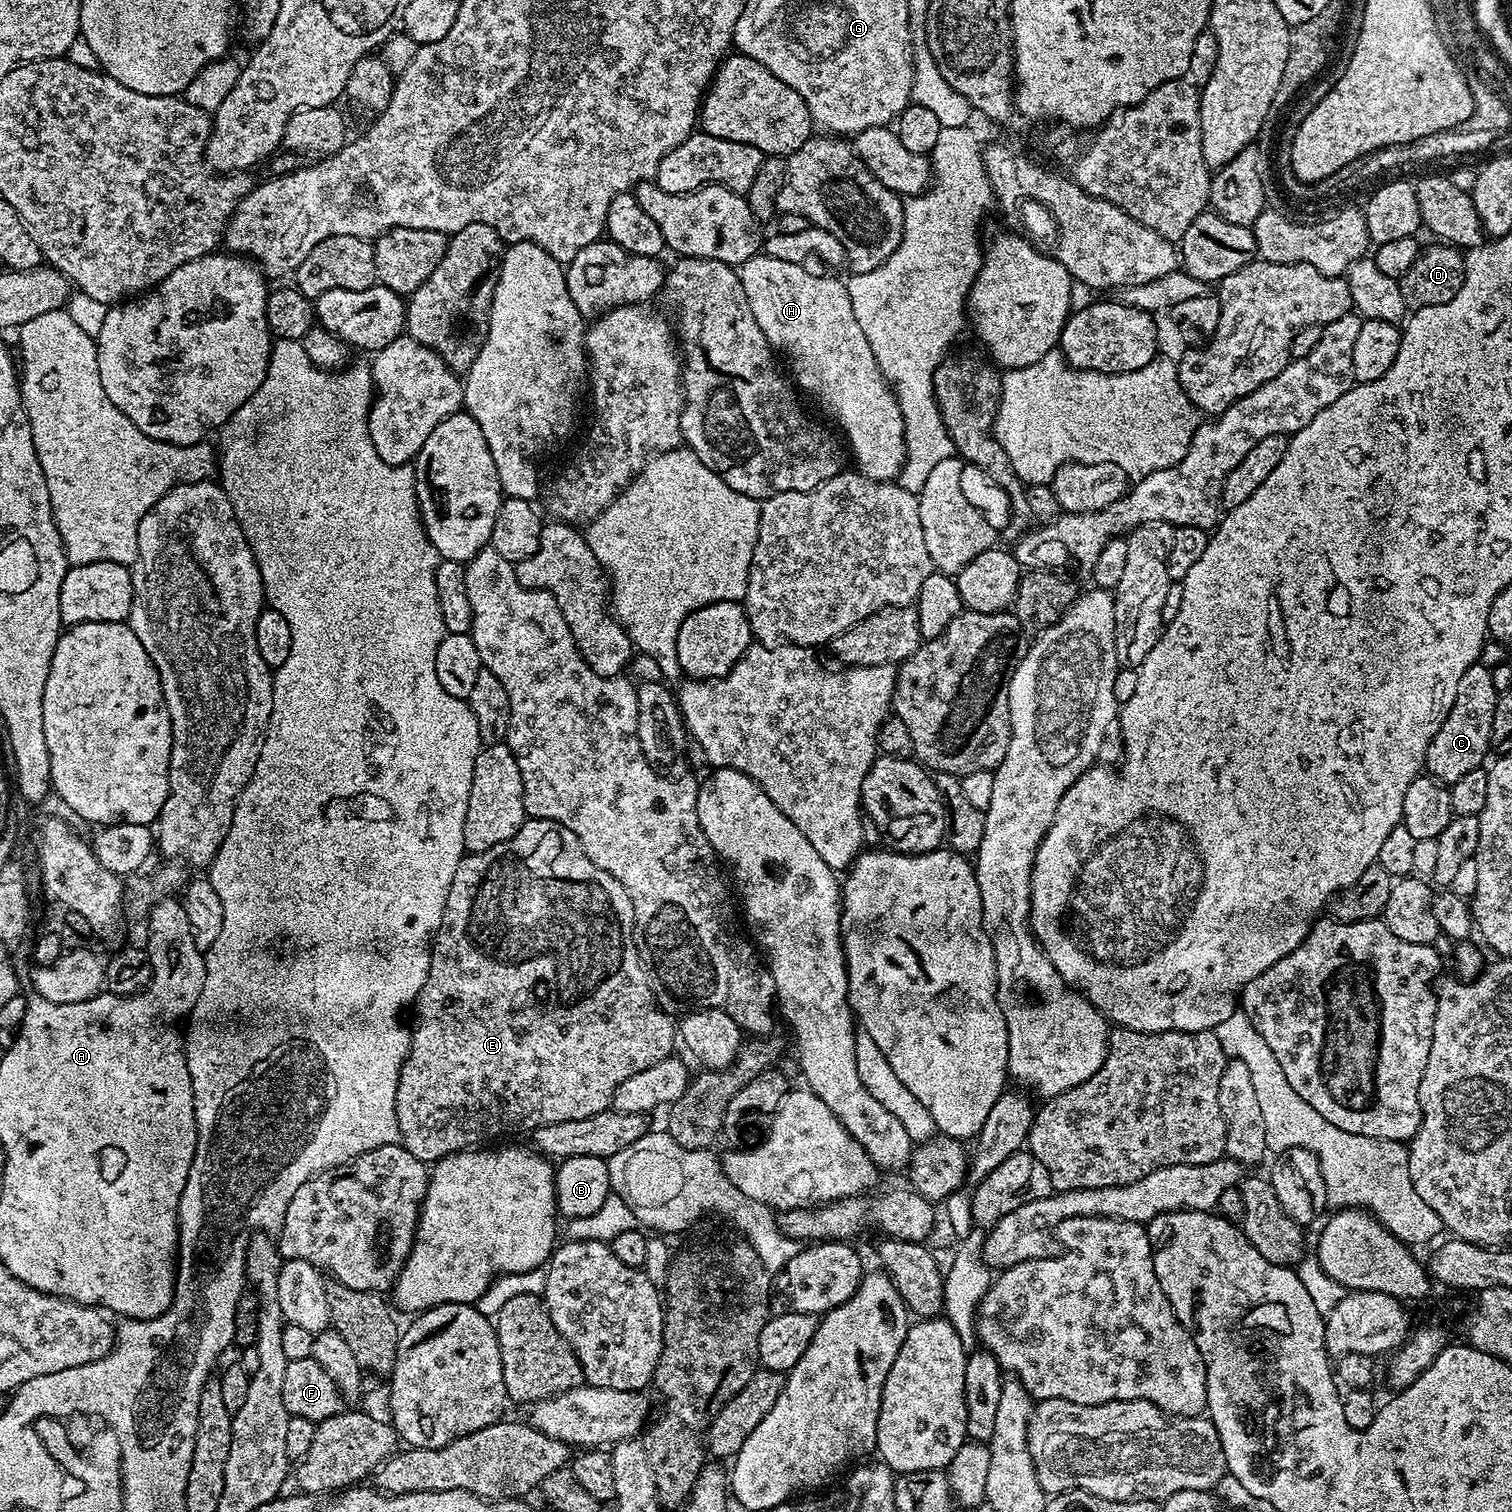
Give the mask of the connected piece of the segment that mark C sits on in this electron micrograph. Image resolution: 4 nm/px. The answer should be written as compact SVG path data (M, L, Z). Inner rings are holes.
M1477 662L1470 666L1470 670L1466 670L1466 674L1462 674L1454 706L1450 706L1450 714L1446 714L1442 726L1438 726L1438 734L1434 734L1424 755L1424 768L1429 777L1450 786L1489 759L1497 695L1489 665Z

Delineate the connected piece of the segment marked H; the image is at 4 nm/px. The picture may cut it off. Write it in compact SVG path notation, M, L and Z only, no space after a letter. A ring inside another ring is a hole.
M758 252L738 266L742 290L746 290L750 310L754 310L754 318L758 326L762 326L762 334L766 334L768 343L782 356L784 352L792 367L790 376L795 387L801 393L809 392L816 396L817 402L840 423L841 430L848 435L848 444L852 447L852 456L857 464L855 467L860 475L879 482L895 481L906 456L904 419L896 395L880 373L874 350L870 350L870 342L866 342L862 326L858 326L858 318L854 318L854 306L850 306L847 283L843 279L835 280L832 276L815 276L810 269L763 252Z

